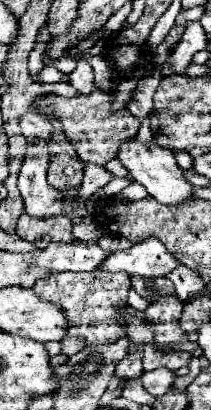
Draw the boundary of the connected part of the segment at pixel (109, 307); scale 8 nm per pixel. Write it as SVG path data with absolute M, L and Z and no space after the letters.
M96 270L94 274L50 274L50 278L42 278L34 284L34 292L46 302L60 302L68 330L66 336L82 338L84 344L112 344L126 336L126 324L118 320L118 310L130 310L126 304L126 296L130 292L130 276L126 272L104 272Z

